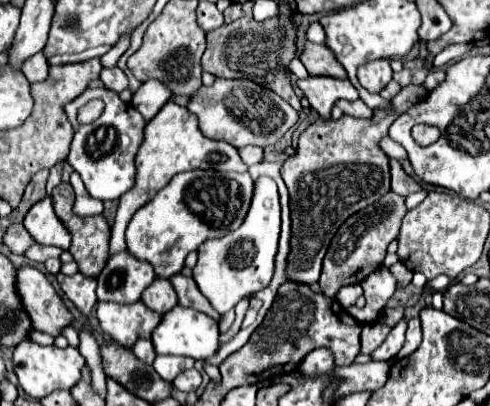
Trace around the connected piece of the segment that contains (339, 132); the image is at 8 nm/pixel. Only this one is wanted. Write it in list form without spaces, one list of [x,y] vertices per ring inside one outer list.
[[[408,85],[404,87],[394,99],[394,107],[396,113],[388,115],[384,111],[374,111],[372,119],[356,119],[356,117],[348,117],[344,115],[338,121],[316,121],[312,123],[298,141],[298,149],[292,157],[286,159],[286,163],[282,165],[282,179],[290,191],[290,219],[292,219],[292,235],[290,235],[290,253],[286,259],[286,277],[288,281],[294,283],[304,283],[304,285],[312,285],[318,281],[320,277],[320,269],[322,269],[322,259],[326,255],[326,249],[334,237],[334,233],[338,231],[338,227],[356,211],[364,209],[366,205],[378,201],[384,193],[390,191],[390,167],[388,167],[388,157],[386,153],[380,149],[380,139],[384,135],[388,135],[388,127],[394,123],[396,117],[400,117],[402,111],[408,111],[408,107],[412,107],[414,103],[418,103],[418,99],[424,99],[426,89],[422,85]]]

